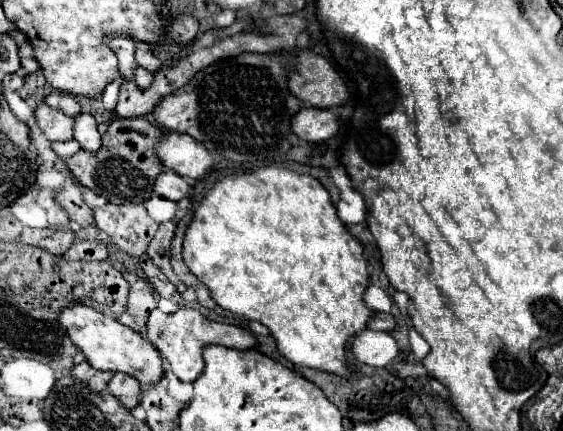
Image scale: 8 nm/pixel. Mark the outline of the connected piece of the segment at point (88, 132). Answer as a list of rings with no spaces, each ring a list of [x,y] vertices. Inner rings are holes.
[[[80,114],[76,116],[76,126],[74,126],[74,138],[80,142],[80,146],[88,152],[98,152],[102,138],[96,128],[96,120],[90,114]]]

